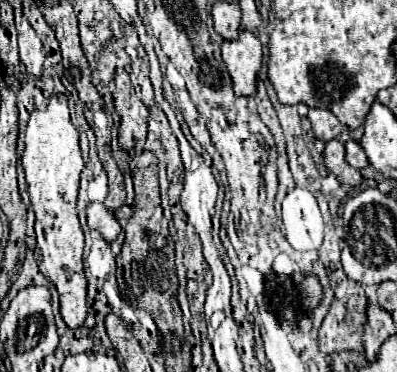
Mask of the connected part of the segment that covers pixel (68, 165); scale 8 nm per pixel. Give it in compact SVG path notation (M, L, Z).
M52 95L44 111L34 109L26 125L26 149L22 153L28 195L36 213L36 249L34 257L40 271L56 285L60 295L60 313L68 327L80 327L86 319L86 277L82 267L84 233L76 213L76 195L84 159L80 155L78 131L70 123L68 99Z

